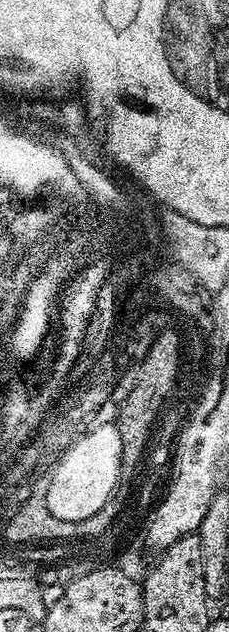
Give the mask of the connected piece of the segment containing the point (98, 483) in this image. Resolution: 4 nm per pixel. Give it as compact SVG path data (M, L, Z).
M115 427L113 430L103 428L99 434L88 434L86 442L78 442L76 451L71 451L61 468L57 469L57 475L51 477L48 493L48 511L52 516L61 521L84 521L94 513L100 512L110 499L115 497L114 489L118 486L118 477L124 474L121 464L120 432Z

